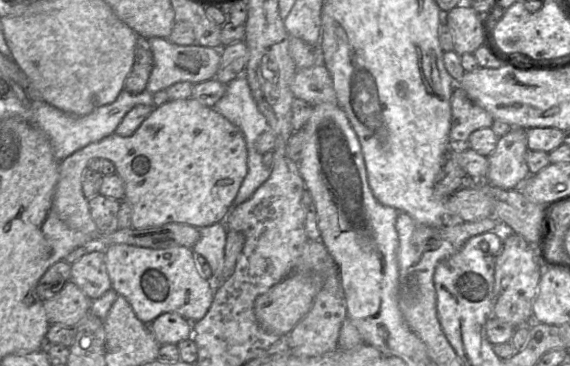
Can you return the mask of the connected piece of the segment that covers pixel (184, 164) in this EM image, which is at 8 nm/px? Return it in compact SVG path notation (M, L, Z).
M192 97L156 107L132 136L113 133L59 164L53 207L70 229L90 237L98 247L101 233L92 219L89 200L83 192L83 174L92 158L107 159L115 165L116 173L125 183L124 200L132 207L134 229L169 223L203 228L223 223L248 172L244 135L213 107L207 107Z

